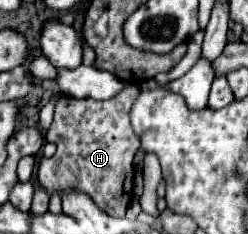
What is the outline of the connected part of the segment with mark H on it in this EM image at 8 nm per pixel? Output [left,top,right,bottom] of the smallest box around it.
[39,85,141,217]

